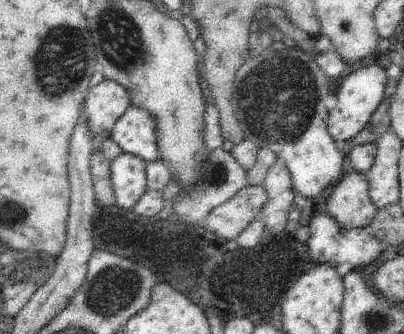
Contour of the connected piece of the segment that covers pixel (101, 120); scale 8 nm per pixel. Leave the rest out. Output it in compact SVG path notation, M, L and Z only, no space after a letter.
M104 79L98 86L89 89L83 110L90 135L93 138L109 136L113 125L129 107L127 89L115 81Z

